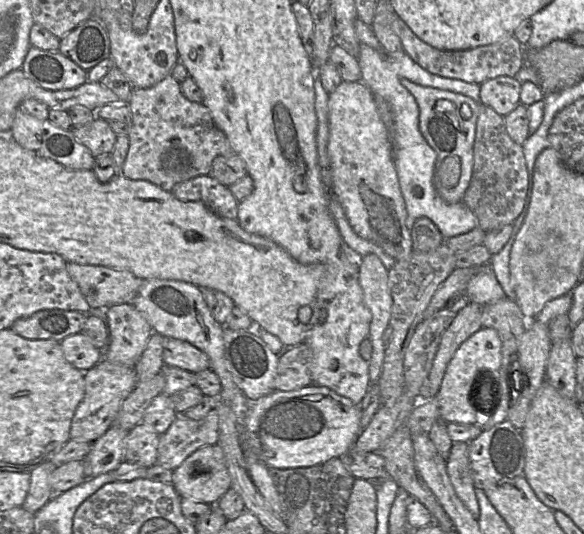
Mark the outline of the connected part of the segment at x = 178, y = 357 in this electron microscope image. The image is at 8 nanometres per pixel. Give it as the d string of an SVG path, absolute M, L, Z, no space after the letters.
M163 337L164 366L180 368L191 373L209 369L209 359L205 353L192 344L169 337Z

